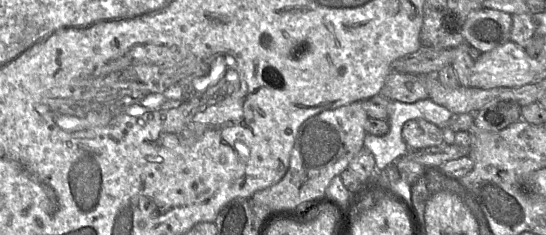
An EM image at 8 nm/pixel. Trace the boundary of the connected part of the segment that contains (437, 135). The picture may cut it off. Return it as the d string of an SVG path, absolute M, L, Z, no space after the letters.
M424 119L407 121L402 138L410 150L420 150L444 143L442 129Z

